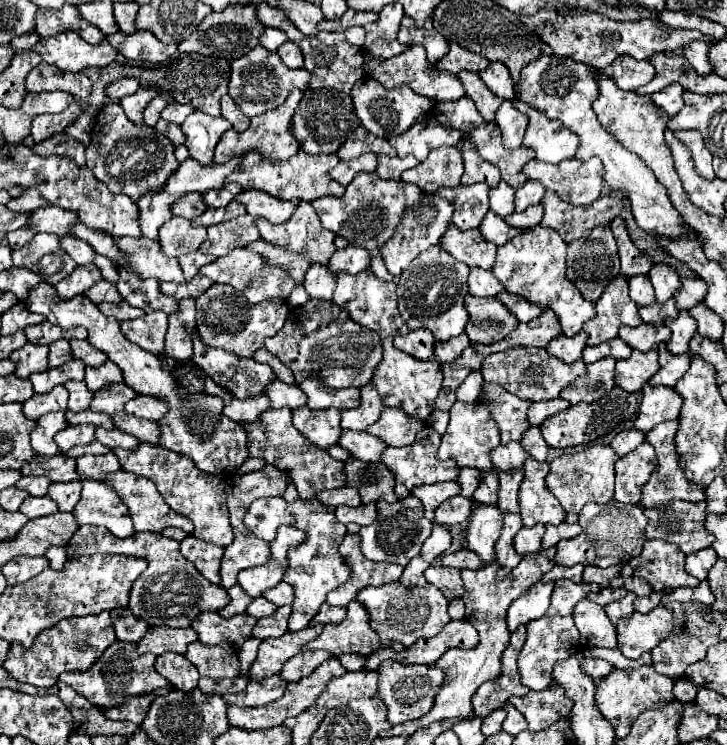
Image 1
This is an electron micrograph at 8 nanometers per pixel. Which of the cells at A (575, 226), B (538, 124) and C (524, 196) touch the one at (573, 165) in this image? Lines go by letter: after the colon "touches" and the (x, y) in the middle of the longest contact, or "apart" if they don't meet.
A: touches (570, 202)
B: touches (552, 163)
C: touches (539, 181)

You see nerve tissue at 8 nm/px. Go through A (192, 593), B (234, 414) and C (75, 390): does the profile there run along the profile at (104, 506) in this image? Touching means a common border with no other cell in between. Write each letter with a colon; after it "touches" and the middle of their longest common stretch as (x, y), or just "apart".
A: touches (108, 530)
B: apart
C: apart

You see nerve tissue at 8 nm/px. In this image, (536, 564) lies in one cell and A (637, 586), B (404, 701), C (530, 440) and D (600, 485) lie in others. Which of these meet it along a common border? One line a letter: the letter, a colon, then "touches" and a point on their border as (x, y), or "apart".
A: apart
B: touches (436, 693)
C: apart
D: apart

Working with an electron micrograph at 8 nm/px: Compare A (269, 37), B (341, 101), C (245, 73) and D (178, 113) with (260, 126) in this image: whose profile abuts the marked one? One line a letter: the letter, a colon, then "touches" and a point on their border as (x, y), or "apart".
A: apart
B: touches (292, 122)
C: touches (279, 104)
D: apart

